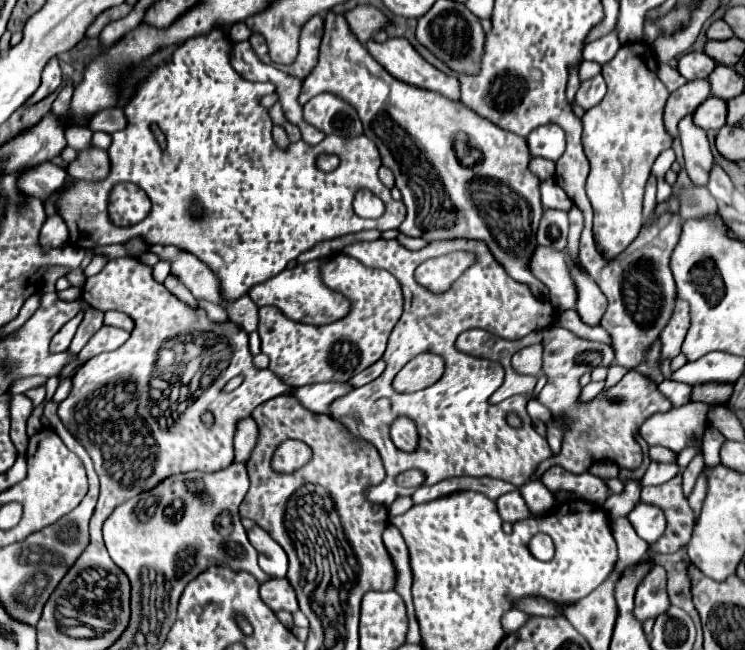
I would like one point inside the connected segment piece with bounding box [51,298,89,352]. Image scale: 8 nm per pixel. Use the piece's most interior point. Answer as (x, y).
(61, 340)

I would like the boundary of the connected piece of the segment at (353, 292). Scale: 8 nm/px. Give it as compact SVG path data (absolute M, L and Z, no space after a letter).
M335 254L323 258L319 272L327 288L343 294L351 302L351 310L345 318L311 326L287 318L275 306L259 308L257 332L261 336L261 352L269 356L269 370L293 388L315 382L345 382L375 364L383 356L387 338L403 312L401 284L387 270L367 268L351 256Z

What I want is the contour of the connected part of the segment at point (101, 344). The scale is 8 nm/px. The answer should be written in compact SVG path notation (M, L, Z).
M103 326L87 344L85 348L79 352L79 360L87 362L89 358L101 354L101 352L109 352L109 350L117 350L121 344L125 344L129 338L129 332L121 330L121 328L113 328L113 326Z

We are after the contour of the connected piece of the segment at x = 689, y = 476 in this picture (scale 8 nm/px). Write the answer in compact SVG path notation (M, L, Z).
M697 454L697 456L689 462L689 466L683 470L683 494L685 494L685 496L689 496L689 494L693 492L695 482L697 482L701 470L703 470L703 464L705 464L705 462L703 462L703 454Z

